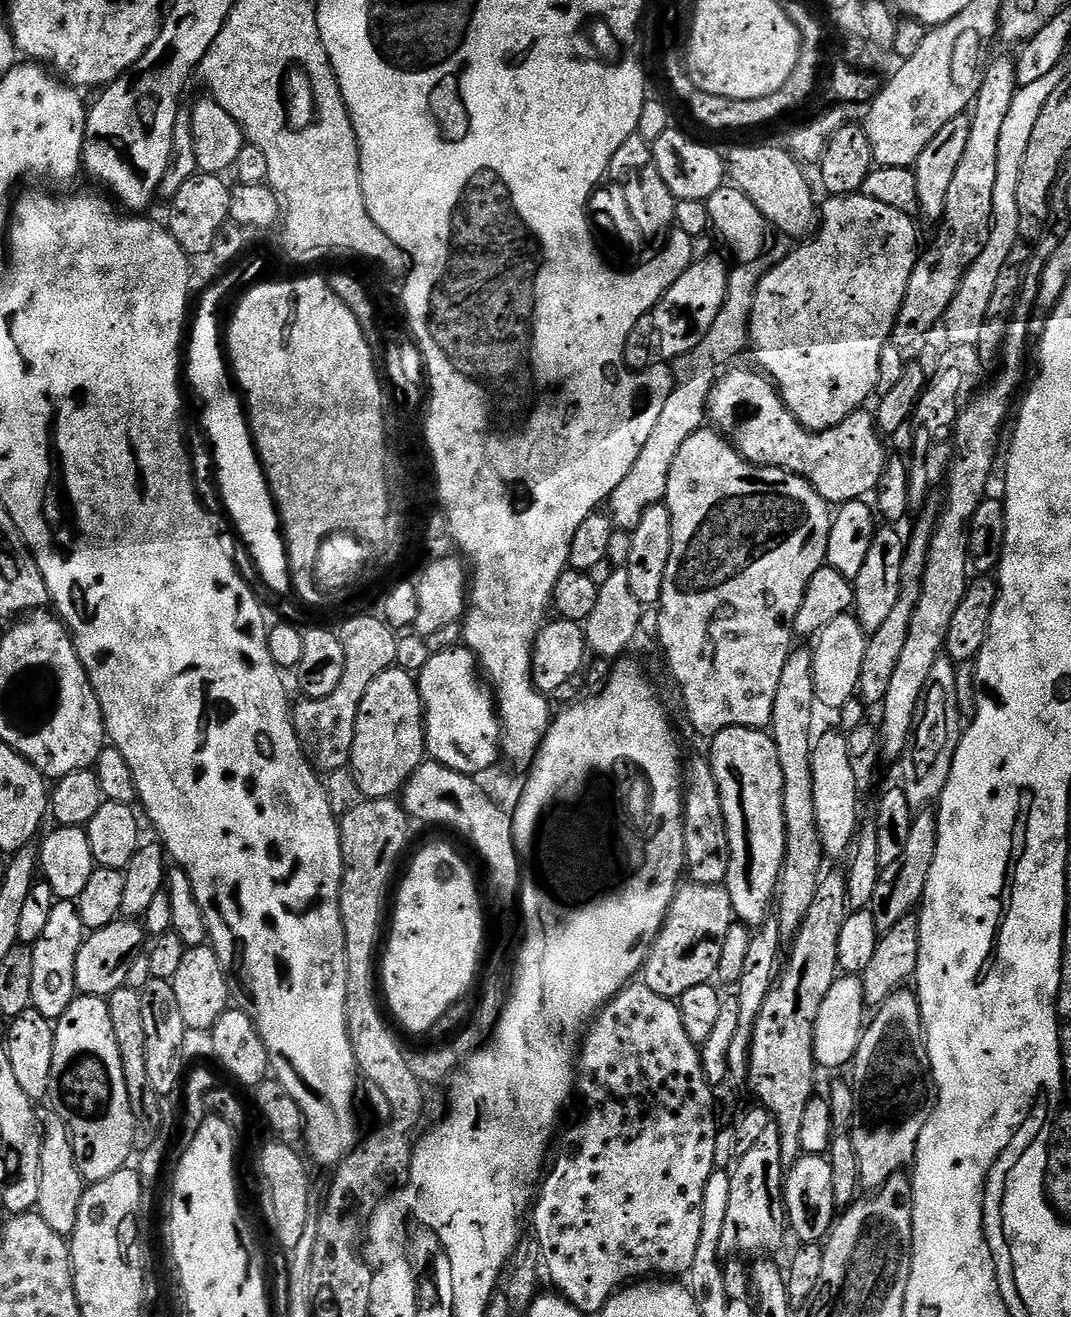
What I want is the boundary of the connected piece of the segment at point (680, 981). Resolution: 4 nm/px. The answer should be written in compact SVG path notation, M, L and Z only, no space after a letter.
M681 883L672 896L660 933L648 950L648 958L642 969L642 982L650 986L654 994L662 994L662 998L674 1001L679 1001L680 996L693 986L709 983L716 976L718 961L722 958L722 942L726 942L726 934L730 934L733 923L727 887Z

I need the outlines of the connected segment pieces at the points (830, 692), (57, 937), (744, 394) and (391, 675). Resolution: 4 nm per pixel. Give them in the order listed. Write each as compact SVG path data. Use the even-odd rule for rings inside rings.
M845 614L834 618L830 626L821 628L814 643L816 648L811 649L812 677L819 707L840 710L847 700L857 695L862 674L862 658L866 658L868 636L855 615Z
M71 900L53 903L46 930L42 930L42 938L31 945L34 962L32 1007L47 1020L60 1020L78 995L74 982L74 962L78 962L78 950L84 945L85 939L86 929L75 903Z
M729 367L708 393L706 416L717 429L730 434L730 442L742 459L760 468L781 468L801 476L832 506L864 500L867 492L872 494L877 491L886 451L885 441L871 411L858 410L838 422L838 426L824 432L811 432L800 425L798 418L794 418L767 375L736 367ZM736 419L740 419L737 424Z
M393 666L387 668L382 674L378 674L378 678L374 678L374 683L366 690L366 694L362 698L362 706L358 706L358 722L354 726L354 746L352 747L350 767L356 774L362 796L370 800L387 800L395 797L403 789L404 783L419 770L421 764L425 763L426 760L426 749L424 746L424 703L420 697L420 686L417 677L413 673L411 676L406 669L400 667Z

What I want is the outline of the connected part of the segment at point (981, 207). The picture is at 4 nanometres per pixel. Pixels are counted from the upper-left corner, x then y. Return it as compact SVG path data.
M1010 55L1008 56L1000 56L996 61L993 62L992 65L985 67L983 69L982 75L980 77L980 87L976 90L976 98L974 103L970 108L970 136L966 138L966 150L962 154L962 162L958 162L958 170L954 170L954 178L950 178L950 190L946 190L946 206L944 207L944 214L940 217L938 221L938 227L940 229L936 232L936 237L932 240L932 245L925 247L923 251L917 255L916 265L914 266L914 270L910 274L910 282L906 282L906 298L902 298L902 306L898 310L898 318L896 319L896 324L892 328L891 339L895 341L897 345L900 346L901 349L908 350L908 347L911 344L916 344L920 339L923 338L924 335L927 334L928 331L931 330L932 327L939 325L941 321L943 321L944 313L948 311L948 304L952 301L953 296L956 295L957 290L960 289L960 284L964 281L964 277L968 275L969 272L973 271L974 265L972 264L975 261L979 261L981 259L982 250L985 246L987 246L988 239L991 236L992 230L992 207L994 206L994 182L997 177L997 165L998 162L998 138L1002 134L1002 122L1006 118L1006 114L1010 110L1010 102L1014 98L1014 94L1017 90L1017 82L1016 82L1016 62L1015 59Z

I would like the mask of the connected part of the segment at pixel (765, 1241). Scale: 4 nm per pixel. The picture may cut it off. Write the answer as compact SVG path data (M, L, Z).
M770 1126L762 1133L762 1138L758 1138L757 1144L735 1161L734 1171L731 1173L730 1206L726 1209L726 1223L722 1226L720 1243L725 1253L776 1254L772 1252L778 1251L783 1246L784 1232L786 1236L785 1175L786 1165L782 1162L780 1129Z

